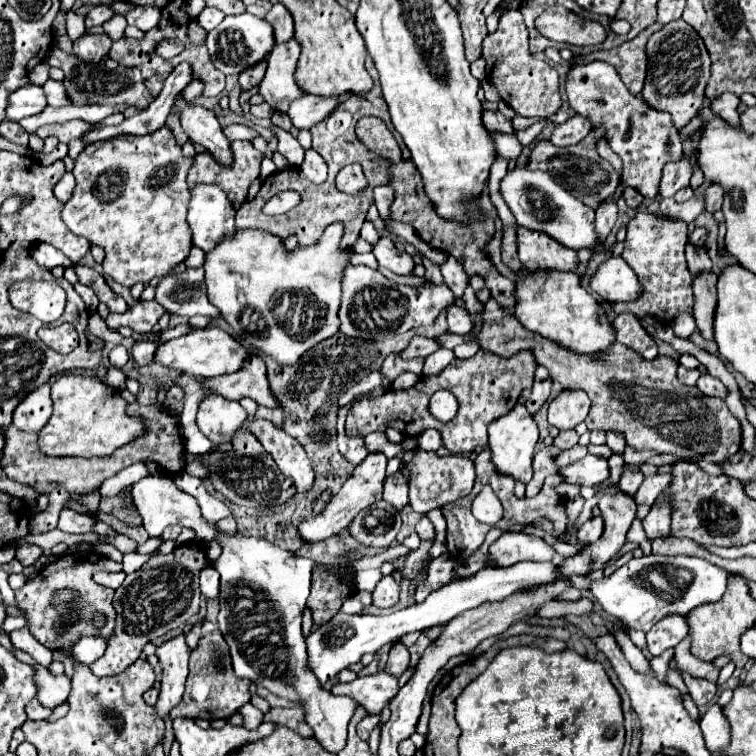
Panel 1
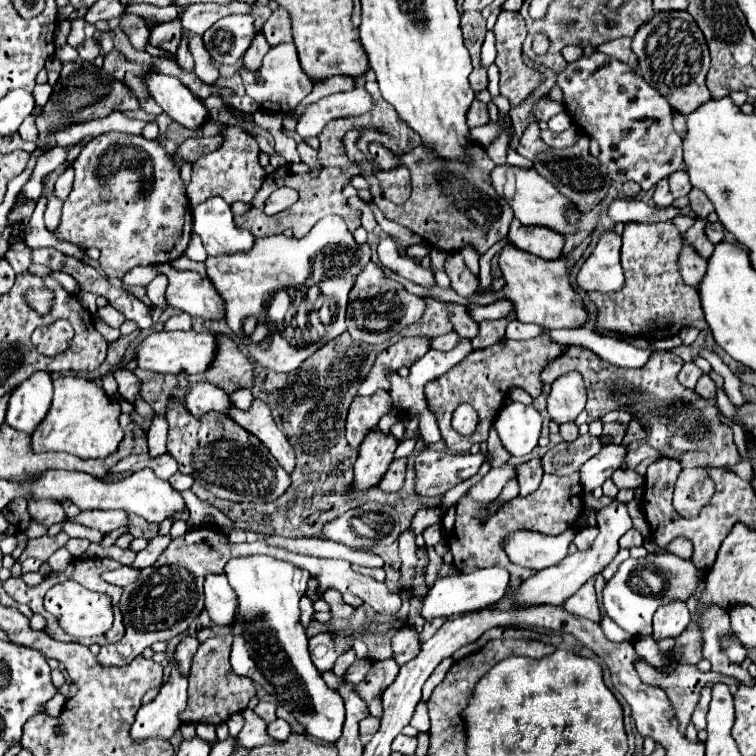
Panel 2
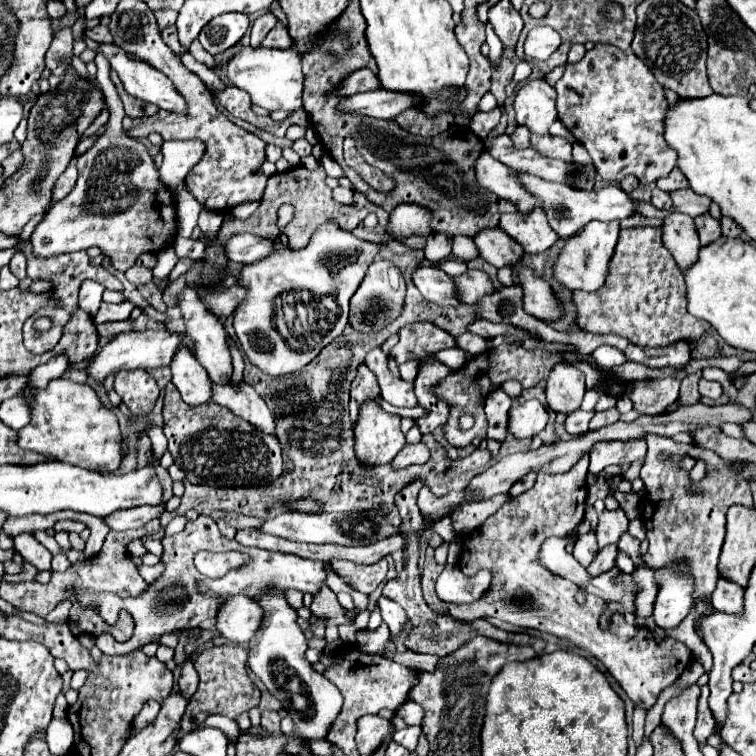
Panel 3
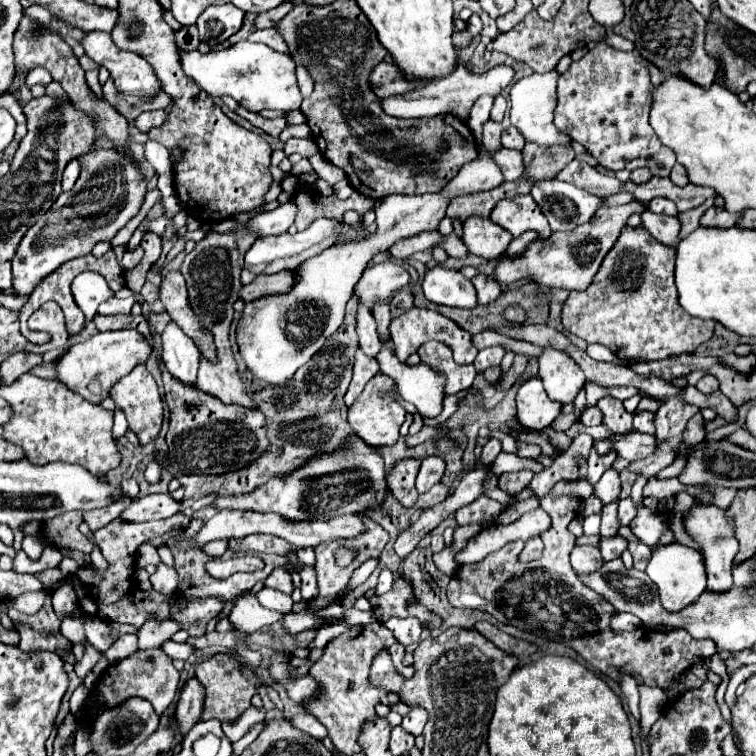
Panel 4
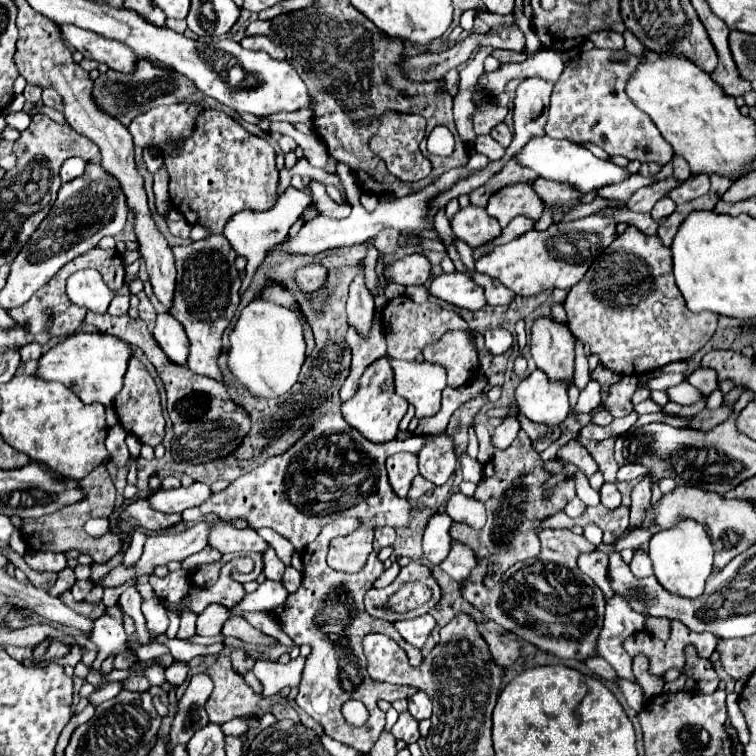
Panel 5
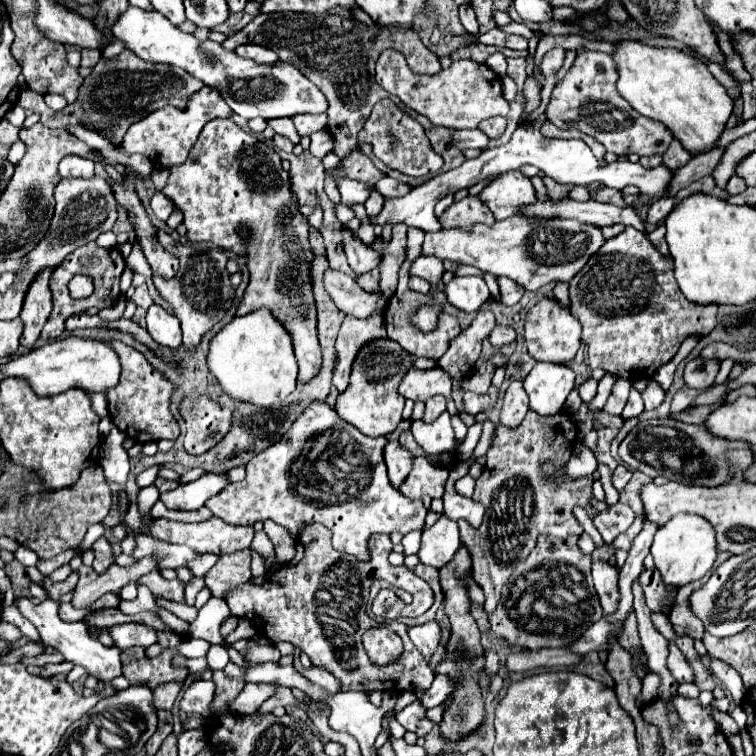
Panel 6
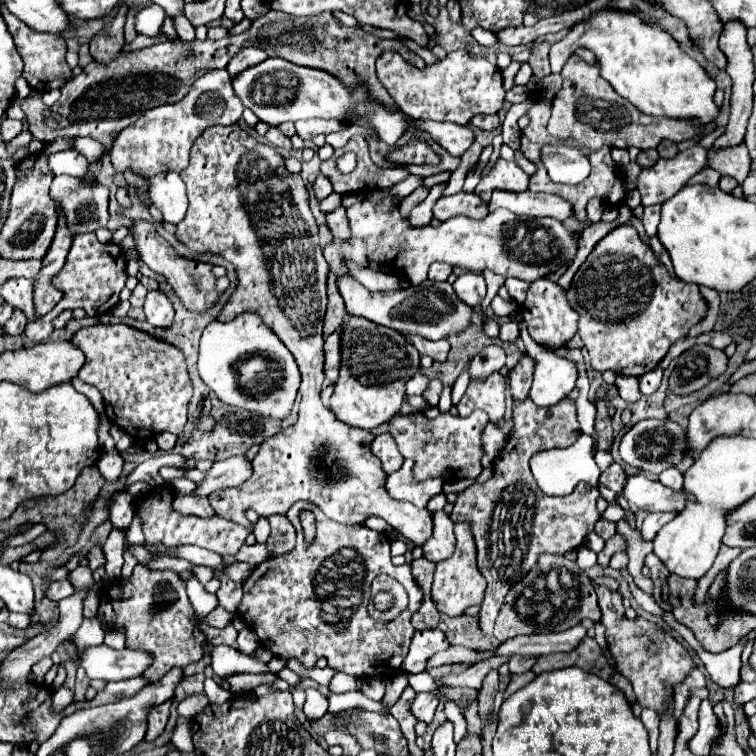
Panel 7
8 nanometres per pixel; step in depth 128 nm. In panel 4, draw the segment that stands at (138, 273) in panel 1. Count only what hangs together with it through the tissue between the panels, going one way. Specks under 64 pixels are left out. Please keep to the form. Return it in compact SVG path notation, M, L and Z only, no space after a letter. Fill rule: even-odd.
M92 150L80 156L78 160L82 172L74 188L58 196L58 200L50 210L52 216L46 216L32 228L28 228L24 240L20 242L12 258L14 288L18 290L18 296L30 296L34 286L44 276L48 276L48 272L54 272L60 264L90 254L98 242L110 242L118 234L118 230L122 230L142 208L148 186L146 186L146 176L134 156L116 150ZM70 202L80 202L80 204L94 202L94 214L92 212L88 214L84 210L80 212L78 218L70 218L70 214L66 218L66 204Z

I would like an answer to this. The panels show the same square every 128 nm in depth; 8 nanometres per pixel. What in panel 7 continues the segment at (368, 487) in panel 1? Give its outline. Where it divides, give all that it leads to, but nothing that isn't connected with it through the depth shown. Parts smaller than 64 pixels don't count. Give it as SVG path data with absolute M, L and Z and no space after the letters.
M346 316L342 330L342 368L330 398L330 408L338 420L362 430L388 424L404 402L404 384L418 370L420 354L400 332L364 318Z

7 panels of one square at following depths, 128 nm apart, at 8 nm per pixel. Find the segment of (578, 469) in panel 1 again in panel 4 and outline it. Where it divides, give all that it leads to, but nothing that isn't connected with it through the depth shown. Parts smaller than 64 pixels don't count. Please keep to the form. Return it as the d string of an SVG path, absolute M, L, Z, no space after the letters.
M630 432L622 440L614 442L614 450L616 450L618 456L626 458L628 462L640 460L644 456L650 456L656 450L656 436L640 434L640 432Z

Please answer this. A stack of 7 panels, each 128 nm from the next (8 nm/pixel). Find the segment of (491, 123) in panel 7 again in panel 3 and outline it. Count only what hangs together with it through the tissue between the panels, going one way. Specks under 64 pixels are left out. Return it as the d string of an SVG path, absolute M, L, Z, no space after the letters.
M518 126L512 134L512 142L516 148L528 148L530 146L530 130L524 126Z

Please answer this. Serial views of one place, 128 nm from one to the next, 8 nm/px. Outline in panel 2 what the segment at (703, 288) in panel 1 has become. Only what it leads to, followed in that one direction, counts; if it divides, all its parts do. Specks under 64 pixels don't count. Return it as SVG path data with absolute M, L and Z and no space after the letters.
M682 248L680 274L686 284L690 284L692 288L698 290L704 274L706 274L706 266L708 266L708 262L704 258L696 256L696 252L688 252L688 248Z

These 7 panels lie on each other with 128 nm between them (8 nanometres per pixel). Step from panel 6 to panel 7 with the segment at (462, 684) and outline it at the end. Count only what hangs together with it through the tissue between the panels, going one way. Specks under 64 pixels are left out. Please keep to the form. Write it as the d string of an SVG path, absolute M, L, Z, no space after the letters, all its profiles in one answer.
M456 524L454 532L456 532L456 540L458 540L456 552L452 554L452 558L436 564L434 584L432 584L432 600L442 614L462 616L468 606L482 602L486 584L484 584L484 576L478 572L478 566L476 566L476 544L472 540L472 532L470 532L468 524Z

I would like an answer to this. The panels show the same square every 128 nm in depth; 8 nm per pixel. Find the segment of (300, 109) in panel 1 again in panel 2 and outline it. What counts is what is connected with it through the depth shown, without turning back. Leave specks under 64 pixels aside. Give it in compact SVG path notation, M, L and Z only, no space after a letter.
M354 88L350 92L340 92L340 94L330 94L316 104L310 104L298 118L296 132L300 138L308 136L318 136L330 120L336 118L348 118L348 116L360 116L372 108L370 96L364 92L364 88Z

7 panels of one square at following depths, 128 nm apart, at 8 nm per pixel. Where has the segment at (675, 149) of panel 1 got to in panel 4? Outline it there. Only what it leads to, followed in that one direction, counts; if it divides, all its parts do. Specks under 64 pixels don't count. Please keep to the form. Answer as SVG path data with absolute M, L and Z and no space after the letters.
M600 42L558 78L554 124L560 132L580 142L608 172L648 168L652 176L668 176L676 156L660 144L648 122L652 90L648 64L640 52L622 52Z

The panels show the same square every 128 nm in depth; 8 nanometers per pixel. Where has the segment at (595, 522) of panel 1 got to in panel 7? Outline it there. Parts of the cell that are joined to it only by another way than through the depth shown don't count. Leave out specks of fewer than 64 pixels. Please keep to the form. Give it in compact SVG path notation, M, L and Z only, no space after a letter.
M598 586L596 594L602 610L600 622L606 626L606 640L610 654L616 660L616 670L630 680L636 700L642 708L652 708L656 712L662 712L666 698L674 692L680 680L684 680L684 674L688 674L694 668L690 654L682 644L678 644L668 632L664 632L656 624L644 618L626 620L620 592L608 590L606 586Z

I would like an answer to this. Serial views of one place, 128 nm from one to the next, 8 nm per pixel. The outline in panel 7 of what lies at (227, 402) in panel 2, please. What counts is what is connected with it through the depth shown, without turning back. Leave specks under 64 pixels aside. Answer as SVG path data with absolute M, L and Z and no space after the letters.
M158 290L148 292L146 304L144 304L144 314L146 314L146 320L156 328L170 328L172 320L174 320L174 308L172 308L170 300Z

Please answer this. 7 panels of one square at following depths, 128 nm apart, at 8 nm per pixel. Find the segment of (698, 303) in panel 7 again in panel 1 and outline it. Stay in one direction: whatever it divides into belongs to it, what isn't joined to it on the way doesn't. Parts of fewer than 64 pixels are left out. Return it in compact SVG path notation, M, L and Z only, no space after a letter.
M638 212L628 222L626 250L622 258L638 274L638 280L642 282L644 292L634 302L612 304L614 312L620 314L628 310L636 316L654 316L664 326L668 326L676 318L676 314L692 312L692 304L694 304L692 276L686 266L684 248L686 248L686 222L682 220L674 222L668 218L660 218L656 214Z

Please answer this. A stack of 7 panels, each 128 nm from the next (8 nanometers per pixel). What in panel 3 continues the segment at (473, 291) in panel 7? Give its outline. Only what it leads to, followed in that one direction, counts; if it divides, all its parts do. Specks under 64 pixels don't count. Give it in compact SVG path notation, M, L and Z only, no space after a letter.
M418 266L412 272L412 280L426 300L442 306L460 306L460 300L454 290L454 280L440 268Z

